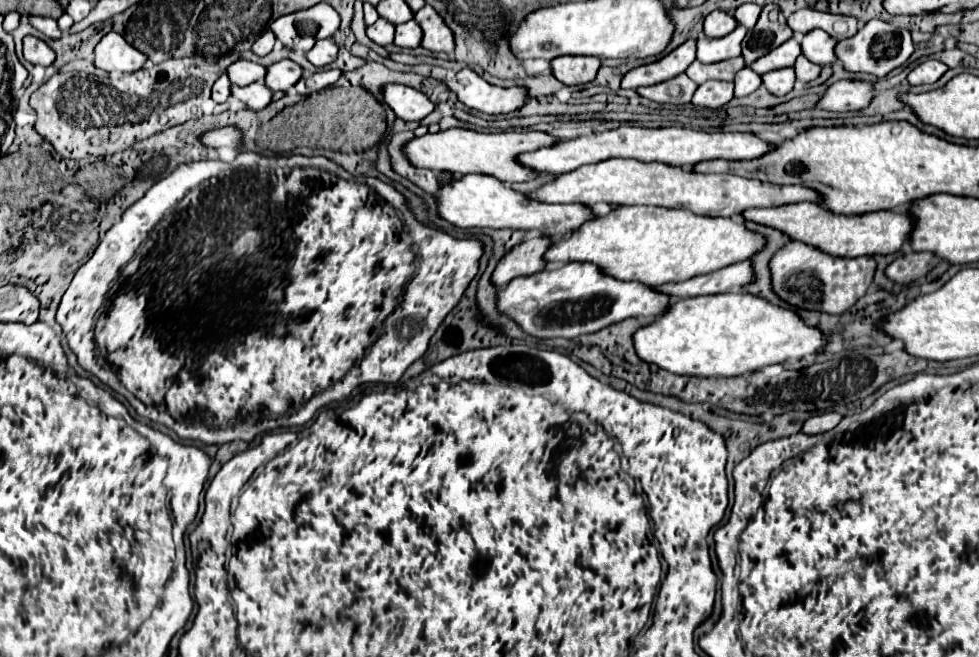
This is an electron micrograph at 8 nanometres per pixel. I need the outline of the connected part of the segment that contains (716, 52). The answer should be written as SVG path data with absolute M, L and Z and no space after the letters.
M737 26L731 34L723 36L723 38L699 38L699 52L697 58L703 64L715 64L715 62L723 62L729 58L737 58L741 54L741 40L745 38L747 28Z

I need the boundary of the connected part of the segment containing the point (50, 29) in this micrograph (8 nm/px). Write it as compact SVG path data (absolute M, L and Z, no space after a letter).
M29 16L29 24L43 32L49 38L61 38L61 30L57 26L55 18L45 18L45 16Z

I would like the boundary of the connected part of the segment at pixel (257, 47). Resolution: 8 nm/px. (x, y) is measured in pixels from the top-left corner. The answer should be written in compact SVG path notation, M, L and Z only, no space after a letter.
M267 30L265 34L261 34L257 40L255 40L255 44L253 44L253 52L257 54L257 56L267 56L271 50L273 50L273 44L275 44L275 34L271 32L271 30Z

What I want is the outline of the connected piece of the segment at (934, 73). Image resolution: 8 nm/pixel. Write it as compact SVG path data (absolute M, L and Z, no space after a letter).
M927 60L927 62L919 64L919 66L915 66L909 72L907 80L909 80L909 84L933 84L945 72L947 72L947 66L943 62L939 62L939 60Z

